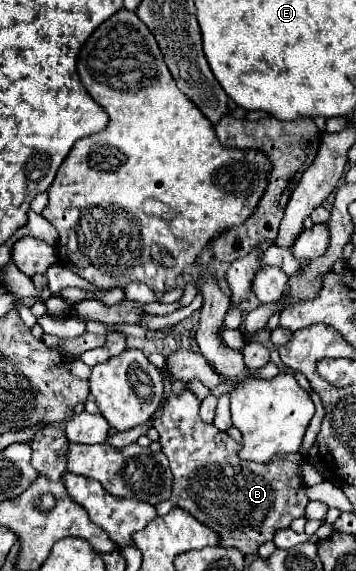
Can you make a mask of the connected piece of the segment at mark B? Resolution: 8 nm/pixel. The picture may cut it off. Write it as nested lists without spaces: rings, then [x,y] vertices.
[[[183,391],[181,395],[169,395],[163,413],[153,421],[173,473],[173,497],[161,503],[161,515],[173,507],[187,509],[195,519],[221,535],[221,547],[235,547],[243,555],[257,553],[259,545],[271,541],[275,531],[287,529],[293,519],[305,513],[307,493],[297,473],[305,457],[287,453],[265,465],[243,461],[239,459],[241,445],[225,431],[203,423],[199,410],[199,400]]]

